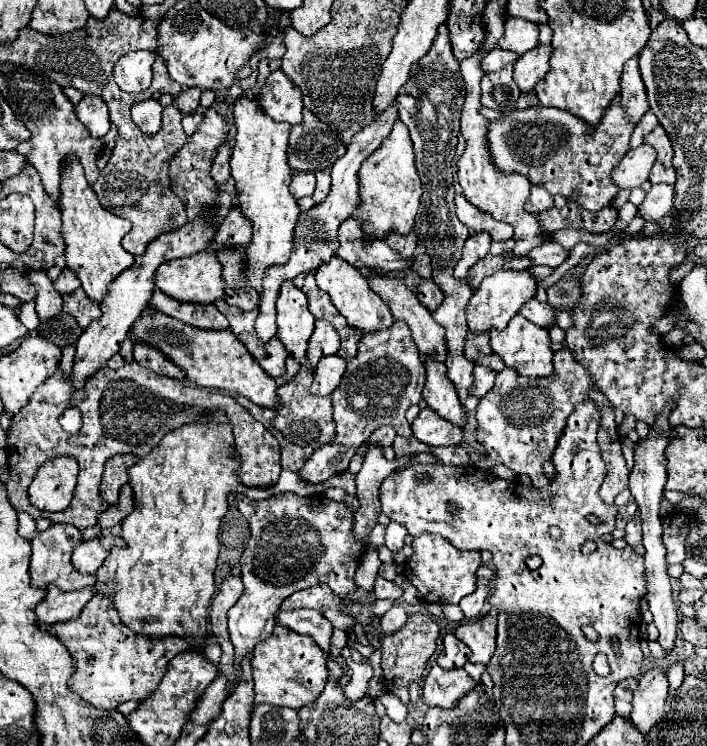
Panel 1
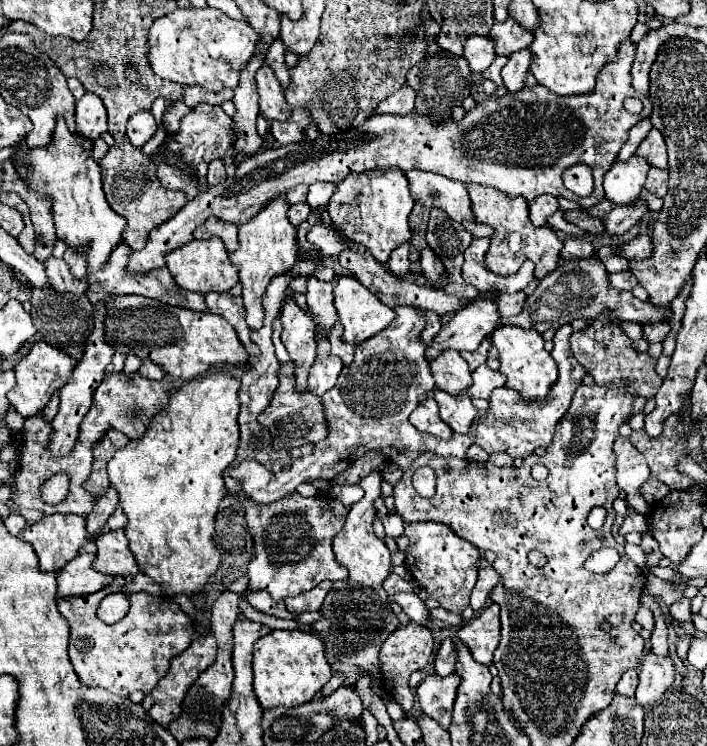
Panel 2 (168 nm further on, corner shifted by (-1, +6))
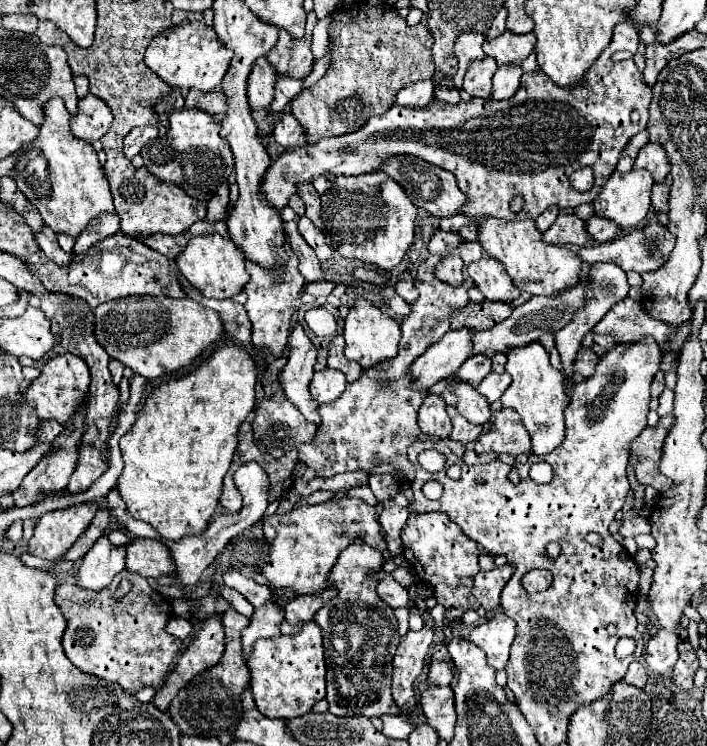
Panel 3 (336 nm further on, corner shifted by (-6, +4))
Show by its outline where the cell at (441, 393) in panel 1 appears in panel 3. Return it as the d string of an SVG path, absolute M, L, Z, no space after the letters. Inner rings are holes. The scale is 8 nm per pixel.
M448 405L448 415L452 419L452 433L450 433L450 439L454 441L460 441L460 443L472 443L480 437L482 433L482 425L474 425L470 421L466 421L452 405Z

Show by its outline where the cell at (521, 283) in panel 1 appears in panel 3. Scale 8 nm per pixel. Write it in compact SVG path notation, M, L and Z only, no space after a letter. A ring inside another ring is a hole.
M450 329L442 341L436 341L410 367L414 387L430 389L434 383L448 379L472 355L474 329Z

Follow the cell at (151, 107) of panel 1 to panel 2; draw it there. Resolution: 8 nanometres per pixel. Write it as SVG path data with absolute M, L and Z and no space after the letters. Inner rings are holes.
M139 111L127 123L127 137L135 147L145 145L145 141L149 141L149 137L153 137L155 131L157 123L149 111Z

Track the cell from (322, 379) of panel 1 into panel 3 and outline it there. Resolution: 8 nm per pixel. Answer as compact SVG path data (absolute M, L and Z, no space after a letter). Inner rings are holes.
M326 367L314 373L312 383L310 383L310 393L316 403L330 403L342 395L344 387L346 387L344 373L338 369Z

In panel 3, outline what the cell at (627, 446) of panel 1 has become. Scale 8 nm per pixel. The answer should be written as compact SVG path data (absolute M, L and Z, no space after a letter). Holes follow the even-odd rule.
M670 415L660 417L656 427L646 427L638 439L632 441L632 451L638 455L638 465L636 465L636 479L638 483L652 485L656 491L666 491L670 489L672 481L664 477L658 469L658 461L662 459L662 441L666 439L666 433L670 431Z

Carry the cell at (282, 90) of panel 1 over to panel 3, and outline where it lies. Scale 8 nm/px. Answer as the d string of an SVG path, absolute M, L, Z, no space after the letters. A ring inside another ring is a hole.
M260 57L250 73L250 79L248 79L250 107L268 109L274 101L274 85L276 85L274 67L266 61L266 57Z

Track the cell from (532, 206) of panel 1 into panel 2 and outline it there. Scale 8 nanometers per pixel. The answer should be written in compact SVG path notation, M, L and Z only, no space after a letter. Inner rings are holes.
M539 195L531 205L531 221L535 227L545 227L547 225L547 217L551 217L553 213L557 213L559 209L559 201L553 195Z

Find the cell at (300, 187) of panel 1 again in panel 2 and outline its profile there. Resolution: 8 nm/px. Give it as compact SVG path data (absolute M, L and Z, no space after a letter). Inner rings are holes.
M293 187L293 191L287 191L287 193L285 193L287 203L289 203L289 205L295 205L295 203L305 201L305 197L307 197L307 189L309 189L309 187Z

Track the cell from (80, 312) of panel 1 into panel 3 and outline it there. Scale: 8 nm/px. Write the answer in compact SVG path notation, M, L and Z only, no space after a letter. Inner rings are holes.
M42 229L40 233L36 233L36 241L40 245L40 249L44 251L44 255L56 263L58 267L68 267L70 261L72 261L72 255L70 253L64 253L56 241L56 233L50 231L50 229Z

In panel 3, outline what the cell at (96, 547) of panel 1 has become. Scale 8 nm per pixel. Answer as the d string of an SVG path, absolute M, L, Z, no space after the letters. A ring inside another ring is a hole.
M132 539L132 543L124 545L126 549L126 569L138 573L142 577L168 575L176 571L176 565L166 549L156 539Z

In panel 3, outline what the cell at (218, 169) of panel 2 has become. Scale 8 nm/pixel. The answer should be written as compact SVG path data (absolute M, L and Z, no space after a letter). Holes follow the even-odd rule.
M224 181L218 187L218 191L214 193L214 197L208 201L206 221L210 221L210 223L224 221L224 217L226 217L226 205L228 205L228 181Z

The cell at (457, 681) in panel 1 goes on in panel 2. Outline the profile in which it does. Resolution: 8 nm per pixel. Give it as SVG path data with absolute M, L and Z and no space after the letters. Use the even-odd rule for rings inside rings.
M451 673L447 677L439 675L427 675L423 683L417 687L417 697L421 711L435 719L443 729L451 723L451 711L453 711L453 699L457 691L457 673Z

